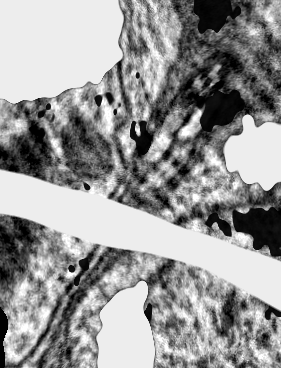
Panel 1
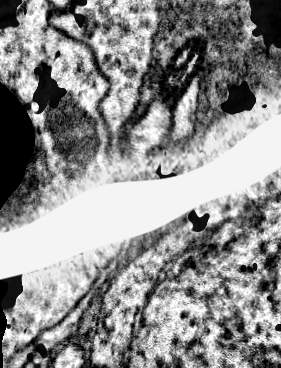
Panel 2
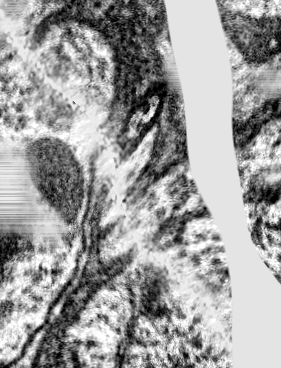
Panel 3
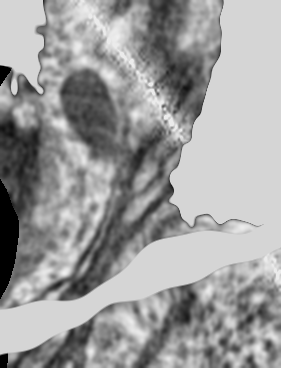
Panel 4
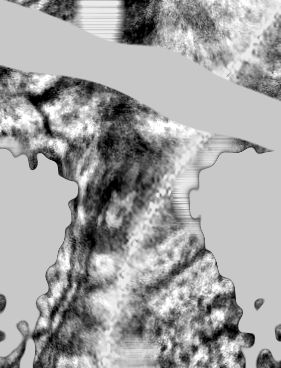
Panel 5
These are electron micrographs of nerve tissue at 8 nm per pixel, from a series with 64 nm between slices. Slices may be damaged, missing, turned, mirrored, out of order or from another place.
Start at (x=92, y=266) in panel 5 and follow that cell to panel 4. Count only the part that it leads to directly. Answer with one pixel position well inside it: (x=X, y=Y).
(x=149, y=168)

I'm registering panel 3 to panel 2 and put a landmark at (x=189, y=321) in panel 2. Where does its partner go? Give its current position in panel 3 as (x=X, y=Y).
(x=168, y=357)

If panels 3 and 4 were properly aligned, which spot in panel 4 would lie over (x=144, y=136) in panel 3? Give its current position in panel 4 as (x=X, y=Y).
(x=183, y=102)

